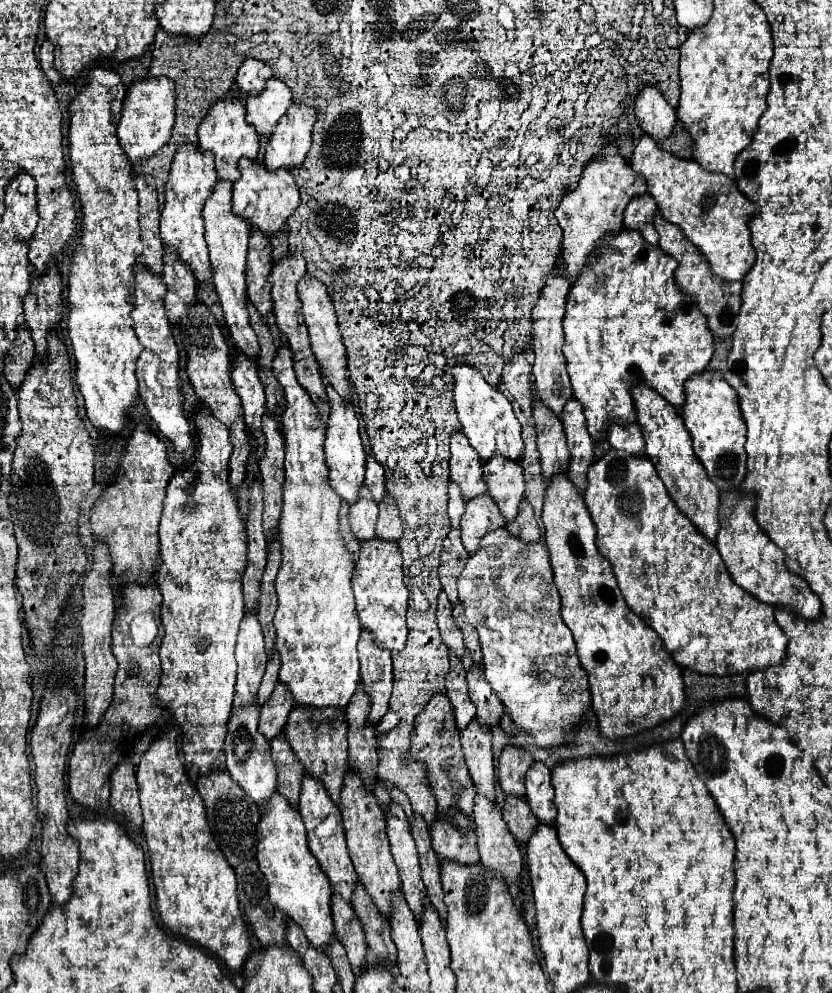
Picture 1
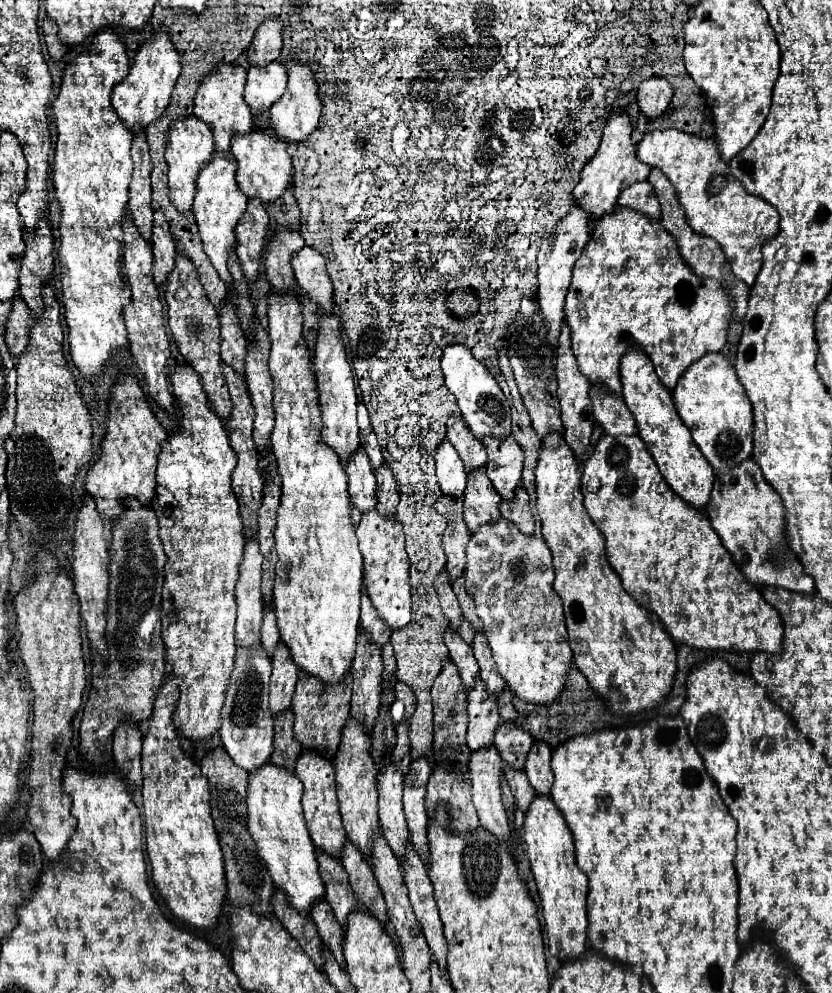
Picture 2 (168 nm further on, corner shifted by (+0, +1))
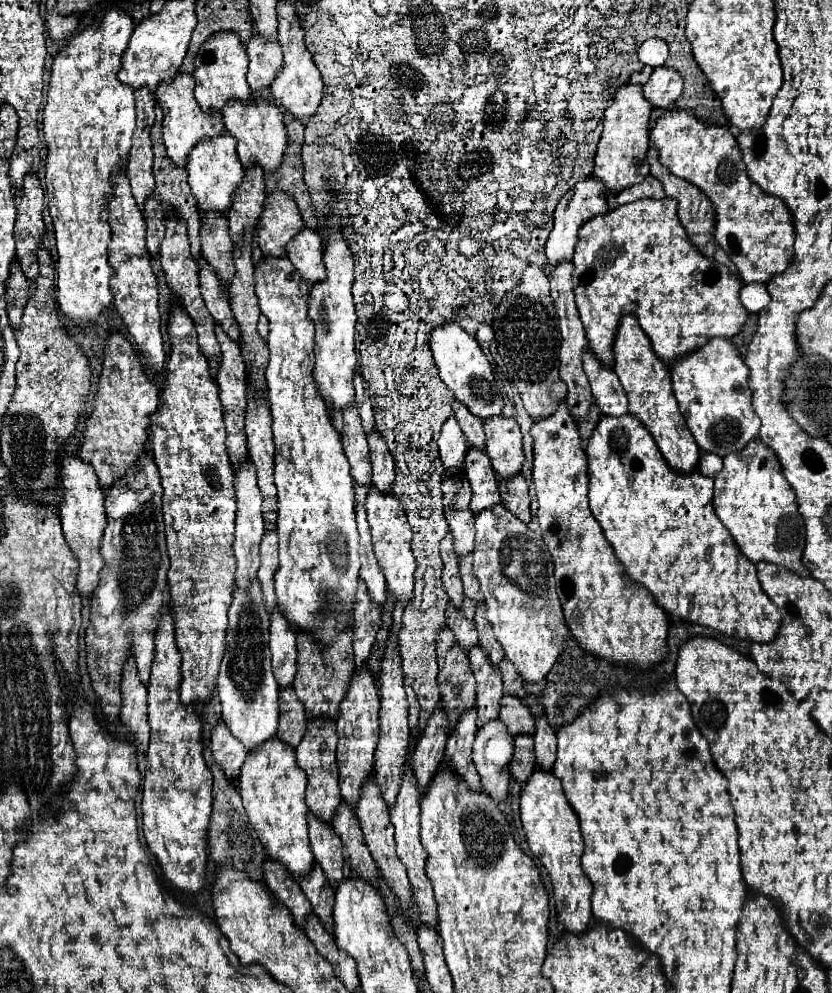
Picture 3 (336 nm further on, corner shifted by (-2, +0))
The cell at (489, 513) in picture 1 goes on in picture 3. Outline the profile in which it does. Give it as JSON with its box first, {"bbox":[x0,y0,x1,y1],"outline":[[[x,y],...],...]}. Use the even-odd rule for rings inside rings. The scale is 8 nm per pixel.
{"bbox":[464,449,500,515],"outline":[[[468,449],[466,461],[464,461],[464,473],[472,487],[470,509],[474,515],[478,515],[482,509],[488,509],[500,503],[498,479],[494,477],[494,469],[484,451]]]}

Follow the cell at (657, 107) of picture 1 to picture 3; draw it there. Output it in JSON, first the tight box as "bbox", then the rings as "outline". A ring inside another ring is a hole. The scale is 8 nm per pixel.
{"bbox":[644,67,682,109],"outline":[[[656,67],[644,85],[644,97],[652,107],[668,109],[682,93],[682,79],[670,67]]]}

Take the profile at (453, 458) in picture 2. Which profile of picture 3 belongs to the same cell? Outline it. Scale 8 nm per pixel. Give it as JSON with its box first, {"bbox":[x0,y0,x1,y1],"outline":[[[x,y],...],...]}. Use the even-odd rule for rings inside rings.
{"bbox":[438,417,468,477],"outline":[[[450,417],[444,423],[440,437],[438,437],[438,449],[440,449],[440,459],[444,465],[444,475],[452,477],[456,473],[462,473],[468,445],[466,445],[466,439],[462,437],[460,425],[454,417]]]}

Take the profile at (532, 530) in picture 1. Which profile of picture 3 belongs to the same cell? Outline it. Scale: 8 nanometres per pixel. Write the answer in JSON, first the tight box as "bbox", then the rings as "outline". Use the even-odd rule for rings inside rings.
{"bbox":[500,475,530,523],"outline":[[[514,475],[512,479],[500,481],[500,497],[502,505],[514,513],[522,523],[530,523],[530,495],[528,495],[528,483],[522,475]]]}

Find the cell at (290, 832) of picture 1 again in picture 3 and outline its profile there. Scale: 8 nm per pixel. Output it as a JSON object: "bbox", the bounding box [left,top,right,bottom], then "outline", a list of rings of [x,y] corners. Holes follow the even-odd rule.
{"bbox":[238,741,314,879],"outline":[[[270,741],[270,745],[262,745],[258,753],[250,753],[238,777],[238,789],[266,855],[280,861],[296,879],[310,873],[314,869],[314,855],[308,845],[308,807],[304,803],[306,773],[298,767],[294,749],[286,749],[286,745],[278,745],[278,741]]]}

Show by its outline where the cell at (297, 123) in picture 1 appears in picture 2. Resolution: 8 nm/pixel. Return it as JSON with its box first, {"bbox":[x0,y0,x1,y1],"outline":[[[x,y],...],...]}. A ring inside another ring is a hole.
{"bbox":[270,60,322,142],"outline":[[[290,60],[286,70],[288,70],[288,88],[286,88],[284,96],[280,96],[280,100],[276,100],[276,104],[272,104],[270,118],[272,118],[274,134],[280,140],[300,142],[300,140],[304,140],[308,134],[312,134],[316,130],[322,106],[320,106],[318,86],[314,82],[312,70],[308,66],[304,66],[304,64],[300,64],[298,60]]]}

